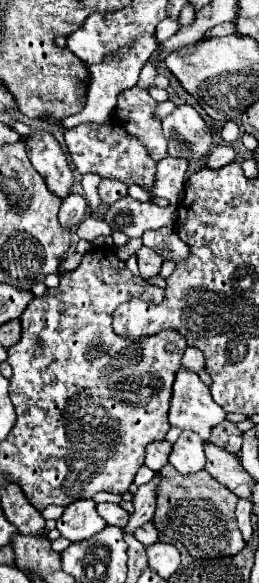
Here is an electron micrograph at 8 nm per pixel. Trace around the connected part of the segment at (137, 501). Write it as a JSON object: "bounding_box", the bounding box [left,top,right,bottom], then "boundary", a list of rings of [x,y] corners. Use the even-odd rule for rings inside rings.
{"bounding_box":[122,476,160,534],"boundary":[[[154,476],[152,482],[140,486],[138,492],[134,494],[134,498],[132,498],[134,512],[130,514],[130,520],[122,530],[124,534],[132,534],[136,528],[140,528],[148,520],[152,520],[152,514],[156,508],[156,484],[160,484],[160,476]]]}

